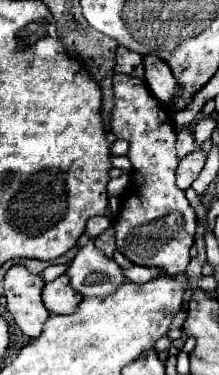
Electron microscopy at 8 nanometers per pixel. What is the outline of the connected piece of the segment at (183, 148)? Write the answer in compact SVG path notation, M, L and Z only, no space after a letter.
M181 126L177 128L177 156L185 158L189 152L195 150L193 144L193 134L191 134L191 126Z

